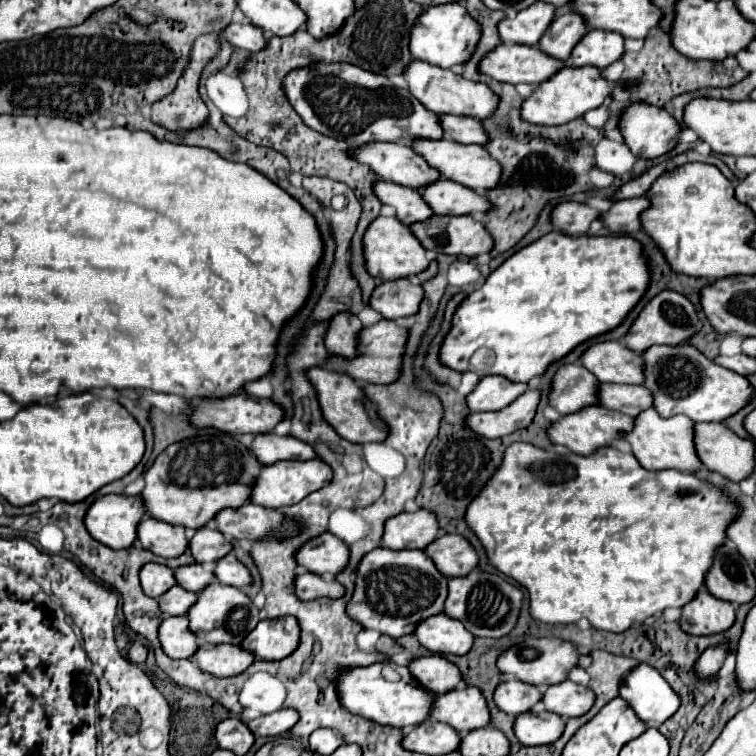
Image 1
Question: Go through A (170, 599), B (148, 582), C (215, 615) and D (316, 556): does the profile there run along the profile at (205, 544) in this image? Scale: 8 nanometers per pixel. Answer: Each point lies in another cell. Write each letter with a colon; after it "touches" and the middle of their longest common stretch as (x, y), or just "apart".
A: apart
B: apart
C: apart
D: apart

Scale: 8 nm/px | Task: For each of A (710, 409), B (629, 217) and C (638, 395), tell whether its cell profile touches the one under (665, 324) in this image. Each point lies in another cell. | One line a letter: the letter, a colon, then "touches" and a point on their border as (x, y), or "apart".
A: touches (664, 344)
B: apart
C: apart

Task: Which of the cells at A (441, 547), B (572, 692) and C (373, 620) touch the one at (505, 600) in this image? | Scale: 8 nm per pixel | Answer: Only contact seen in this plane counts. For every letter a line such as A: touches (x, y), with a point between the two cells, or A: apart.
A: touches (461, 575)
B: apart
C: touches (446, 595)

